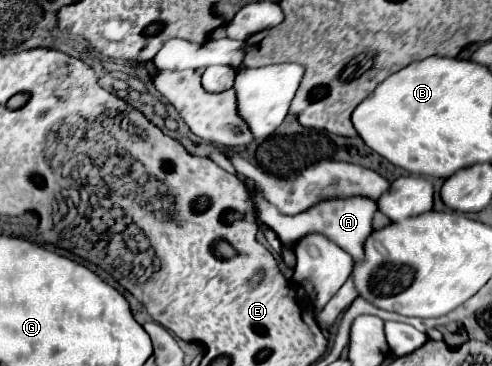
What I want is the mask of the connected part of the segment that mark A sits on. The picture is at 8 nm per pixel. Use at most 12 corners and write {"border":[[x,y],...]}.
{"border":[[253,191],[259,217],[283,243],[319,231],[365,259],[377,205],[323,201],[295,217]]}

